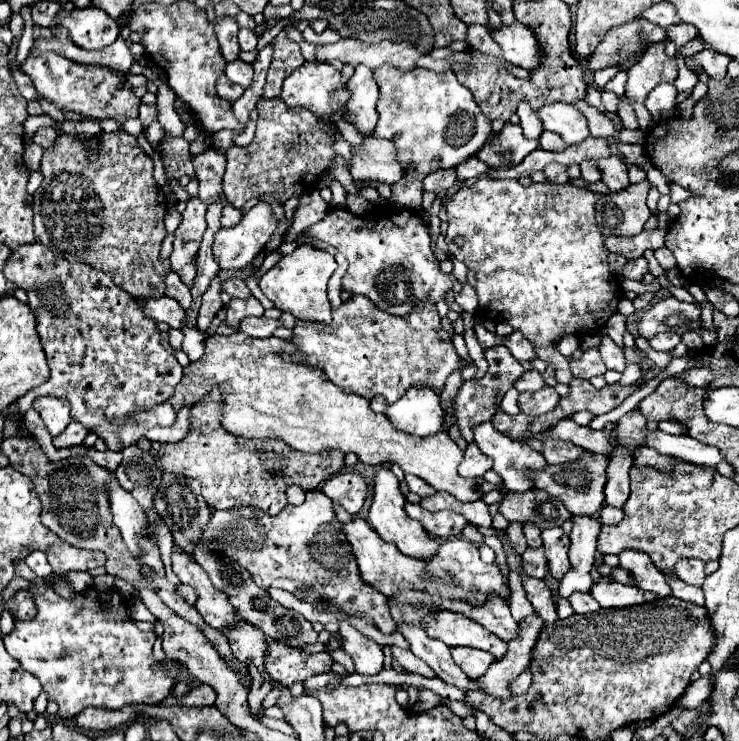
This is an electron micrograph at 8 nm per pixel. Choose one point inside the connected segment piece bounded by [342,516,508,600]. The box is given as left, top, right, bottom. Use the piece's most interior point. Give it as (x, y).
(456, 569)

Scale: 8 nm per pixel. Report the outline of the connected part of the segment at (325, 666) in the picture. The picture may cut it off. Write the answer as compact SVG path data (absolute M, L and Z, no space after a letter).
M272 644L266 656L266 670L282 686L292 686L294 682L304 682L314 674L330 672L334 660L326 652L306 654L294 650L286 644Z

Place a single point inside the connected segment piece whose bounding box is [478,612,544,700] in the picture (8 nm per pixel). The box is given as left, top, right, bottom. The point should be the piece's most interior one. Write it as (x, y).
(499, 675)

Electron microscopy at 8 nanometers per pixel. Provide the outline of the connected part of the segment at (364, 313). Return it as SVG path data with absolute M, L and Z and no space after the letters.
M352 296L334 310L332 324L296 320L292 342L298 348L292 360L320 368L332 384L348 392L368 400L384 396L388 404L418 384L430 386L440 394L450 372L462 370L460 356L440 324L434 304L418 304L408 316L392 316L372 304L368 296Z

